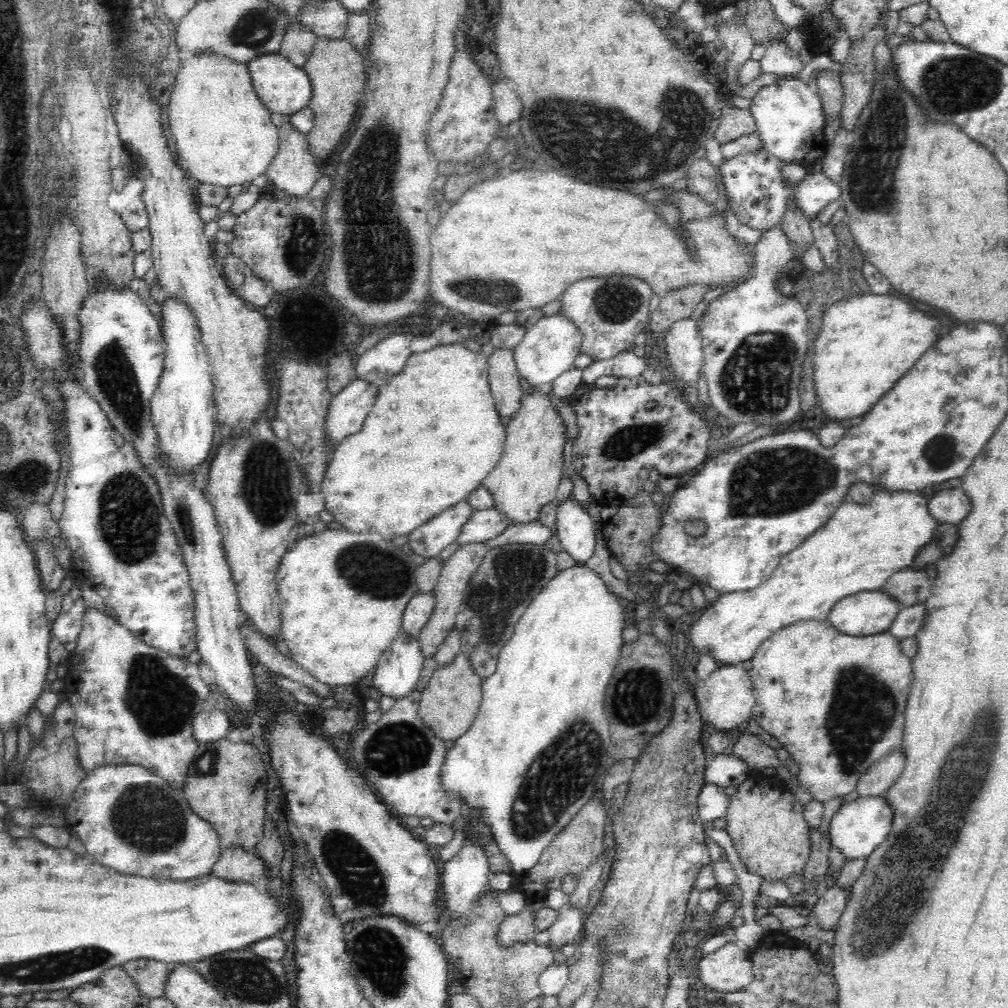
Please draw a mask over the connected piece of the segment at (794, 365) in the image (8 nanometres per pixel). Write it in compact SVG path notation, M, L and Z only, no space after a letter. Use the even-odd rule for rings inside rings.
M781 223L763 228L752 250L754 275L707 304L697 319L702 335L704 375L708 383L711 406L732 424L774 425L794 420L801 409L799 397L800 370L807 357L807 316L799 302L776 291L782 268L794 258L793 242Z

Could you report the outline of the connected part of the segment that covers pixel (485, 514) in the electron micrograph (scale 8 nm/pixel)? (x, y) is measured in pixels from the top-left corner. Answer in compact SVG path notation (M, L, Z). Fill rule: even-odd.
M496 507L488 510L475 510L470 520L462 526L462 532L458 535L457 541L458 544L463 545L494 540L510 525L508 515Z

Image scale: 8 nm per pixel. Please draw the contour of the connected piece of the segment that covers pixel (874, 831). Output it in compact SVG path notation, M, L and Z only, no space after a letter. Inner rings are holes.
M888 790L878 796L853 795L845 799L830 821L830 835L833 847L838 848L847 859L856 860L862 856L870 857L890 835L894 822L894 807L888 798Z

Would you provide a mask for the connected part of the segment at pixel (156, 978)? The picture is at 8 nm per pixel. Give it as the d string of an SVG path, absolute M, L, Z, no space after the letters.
M130 960L122 964L122 971L130 977L137 990L149 999L164 997L164 988L170 974L170 966L156 960Z

